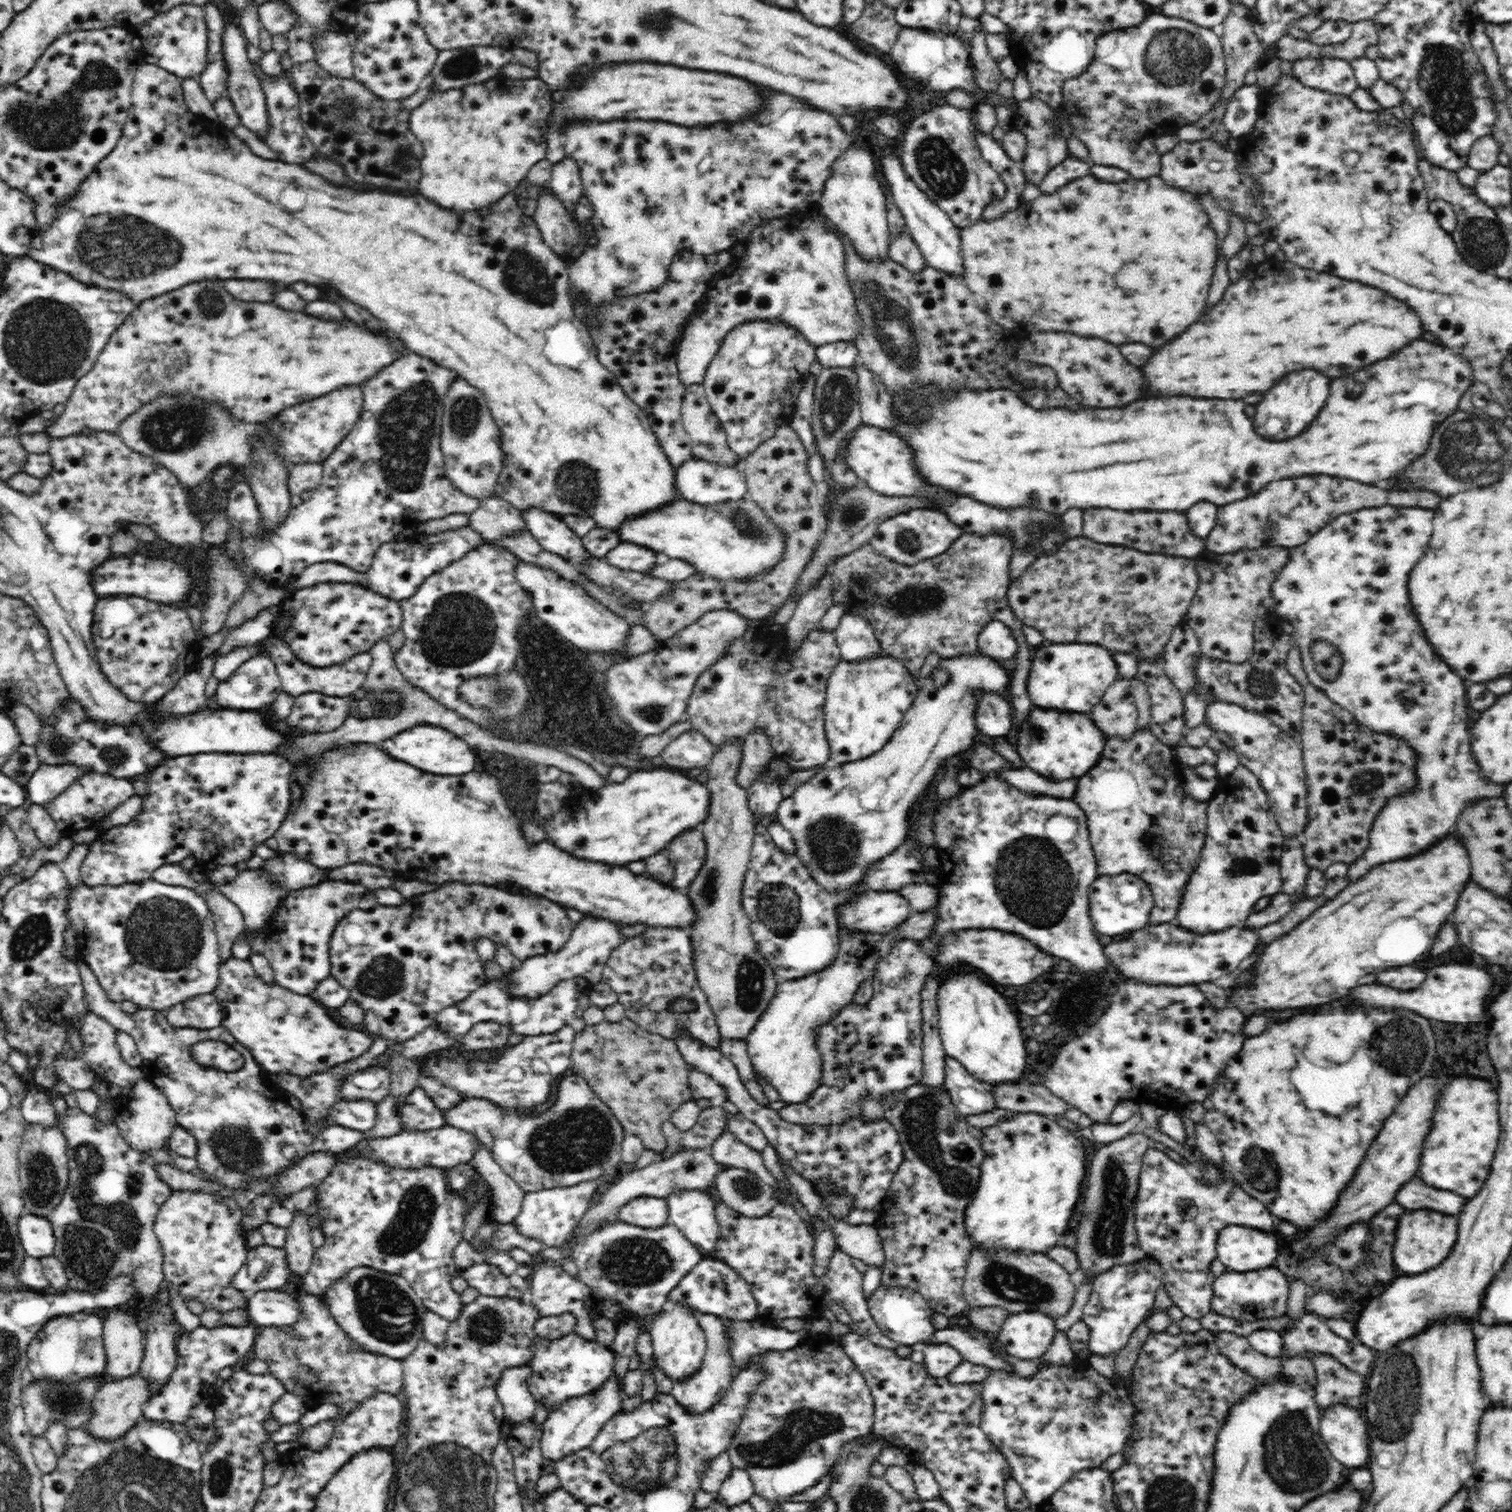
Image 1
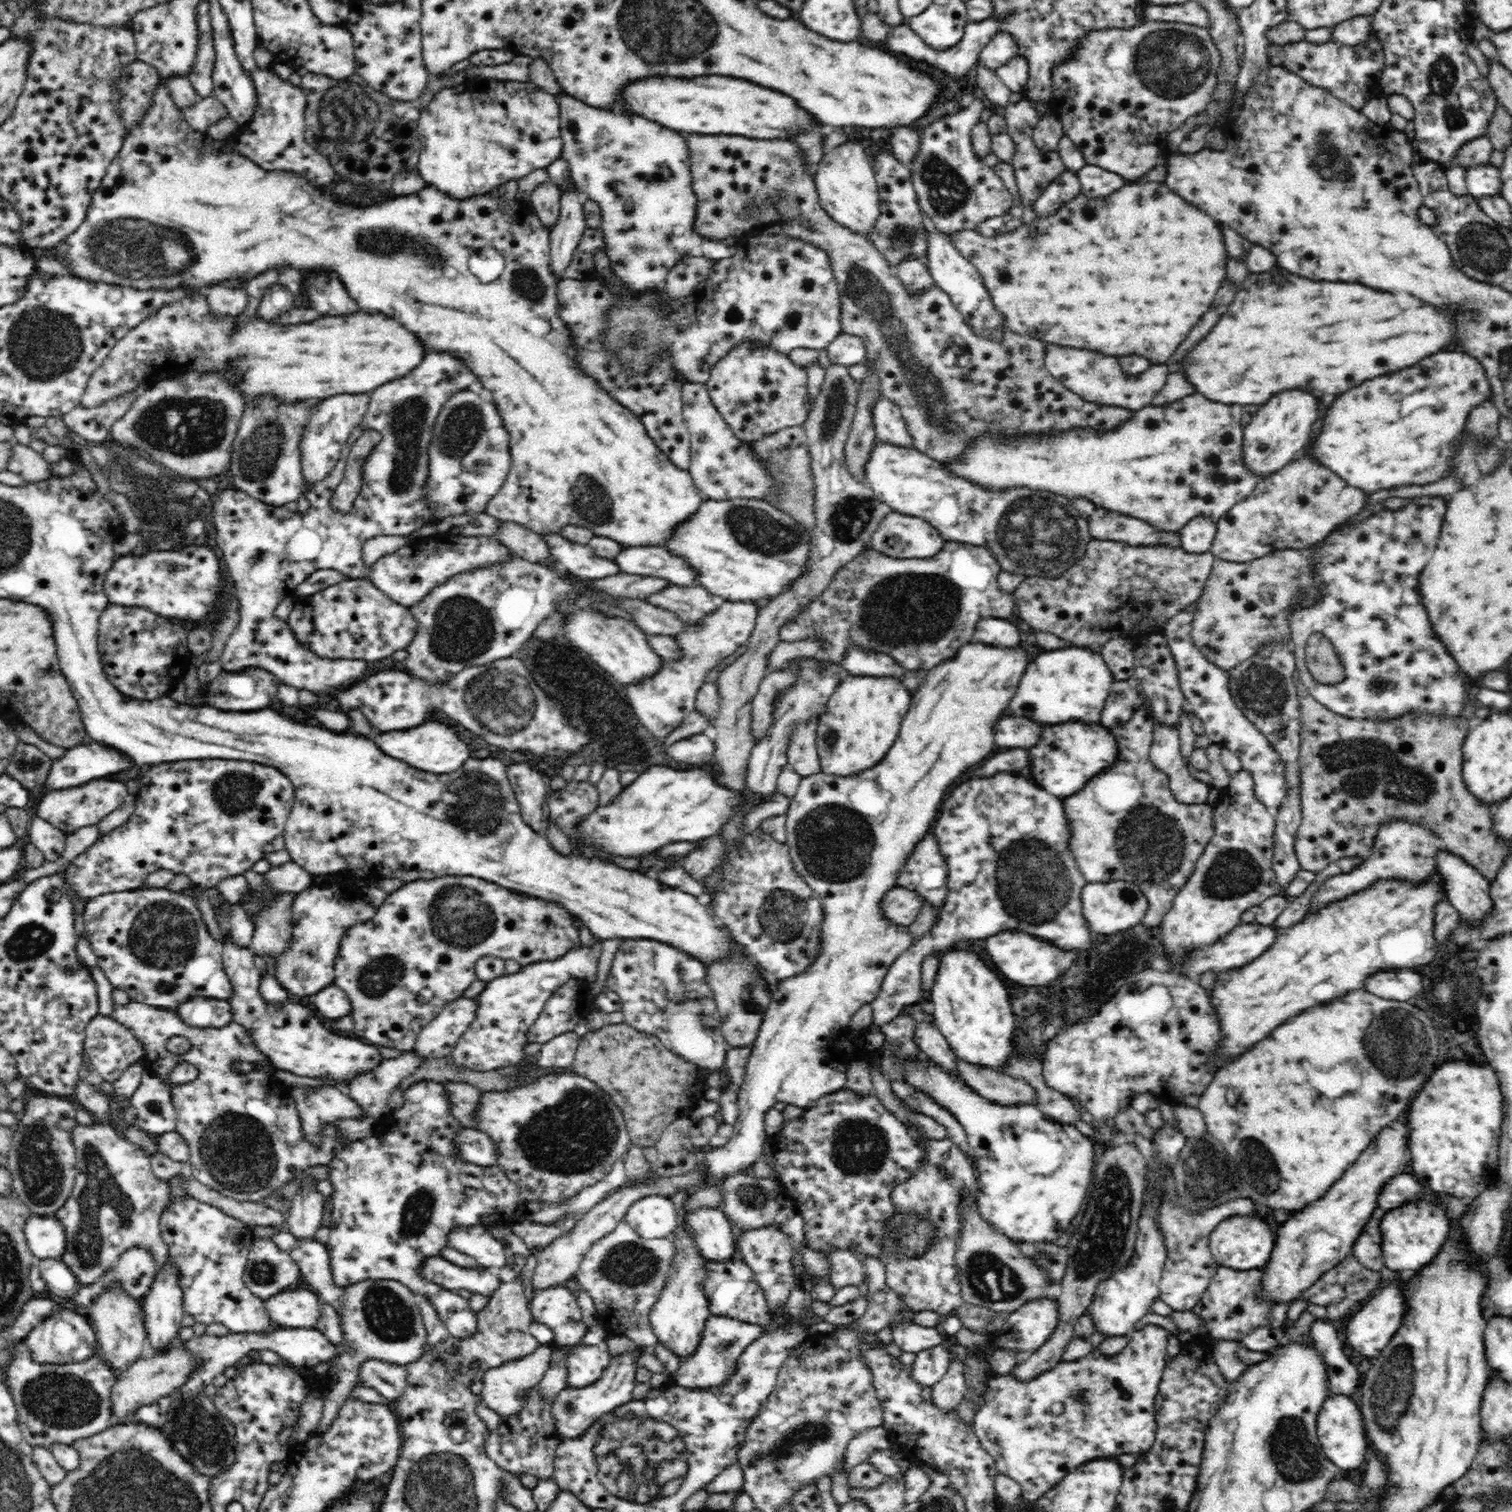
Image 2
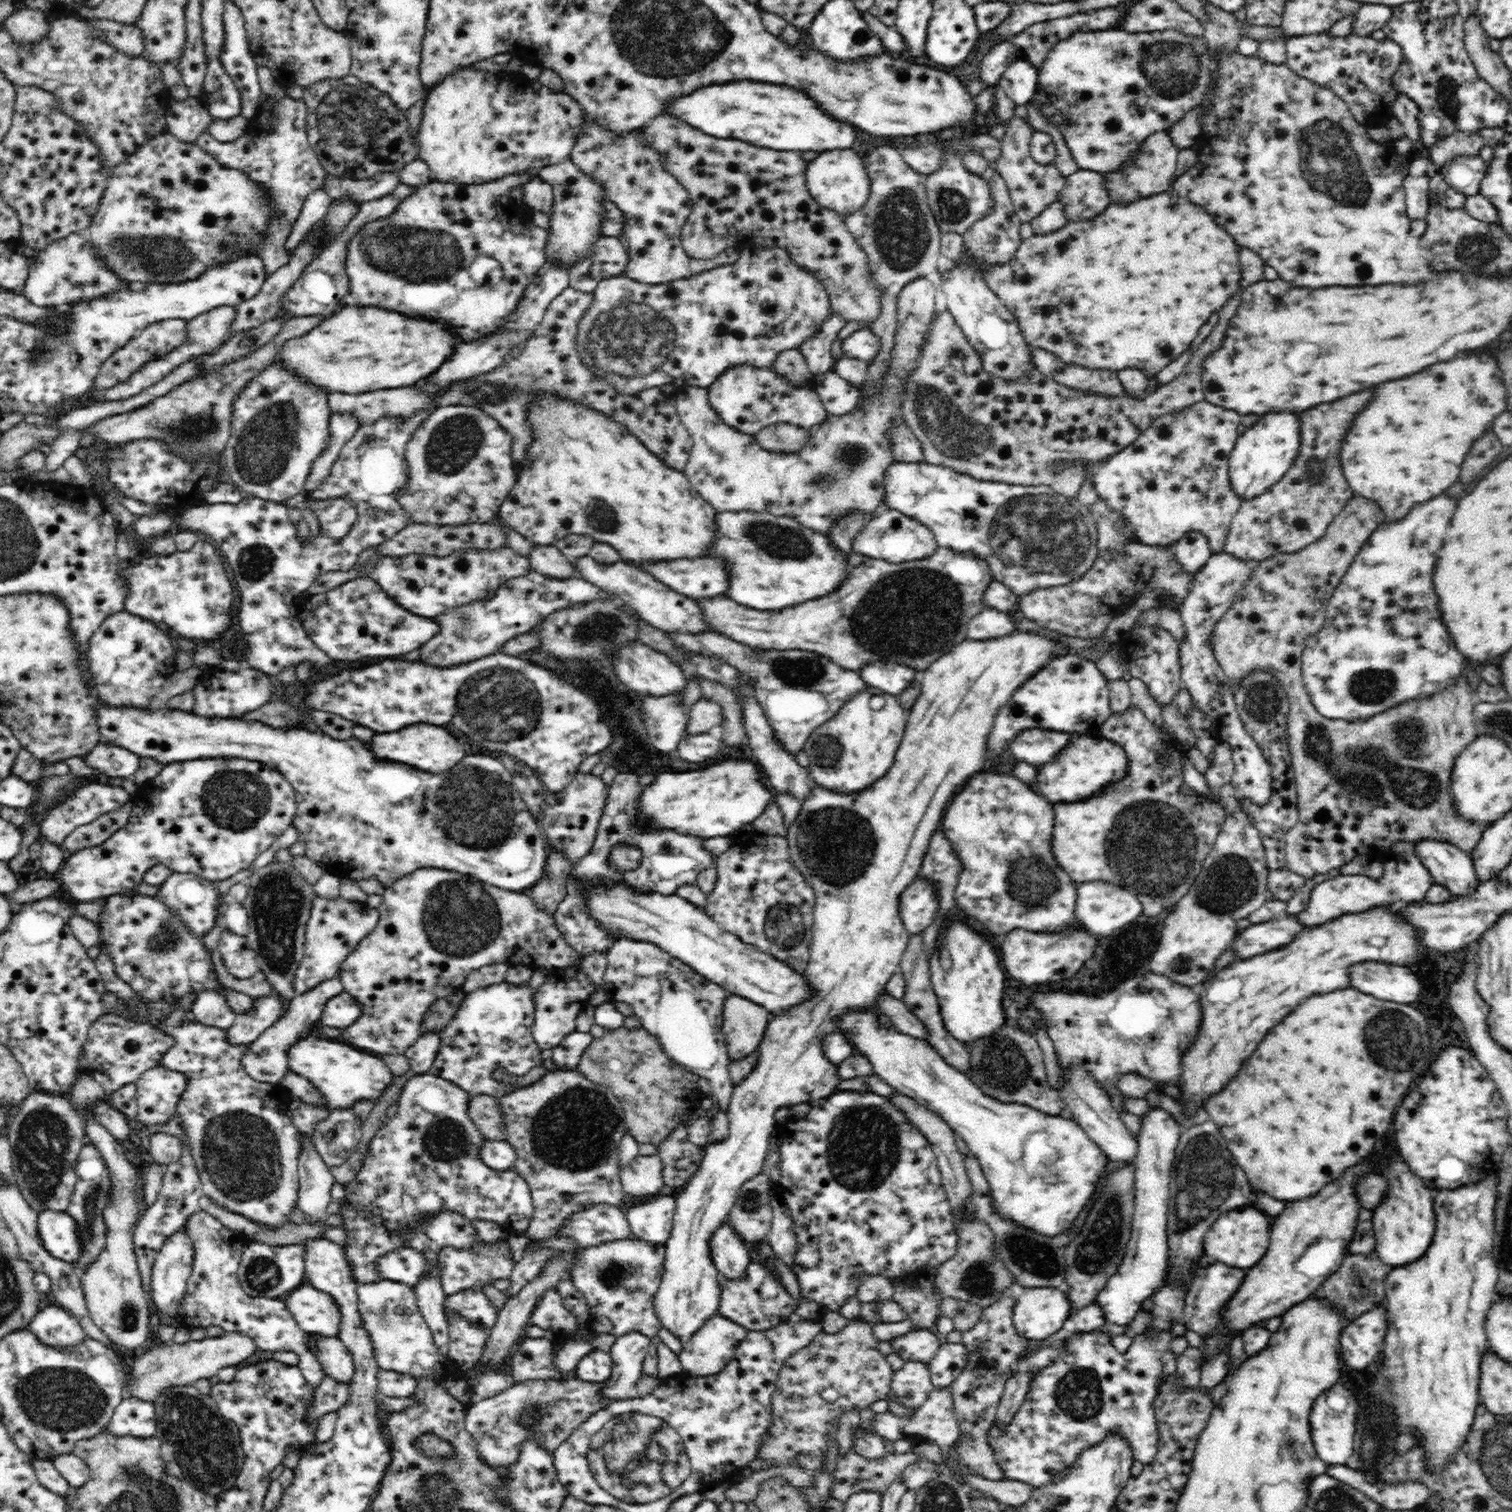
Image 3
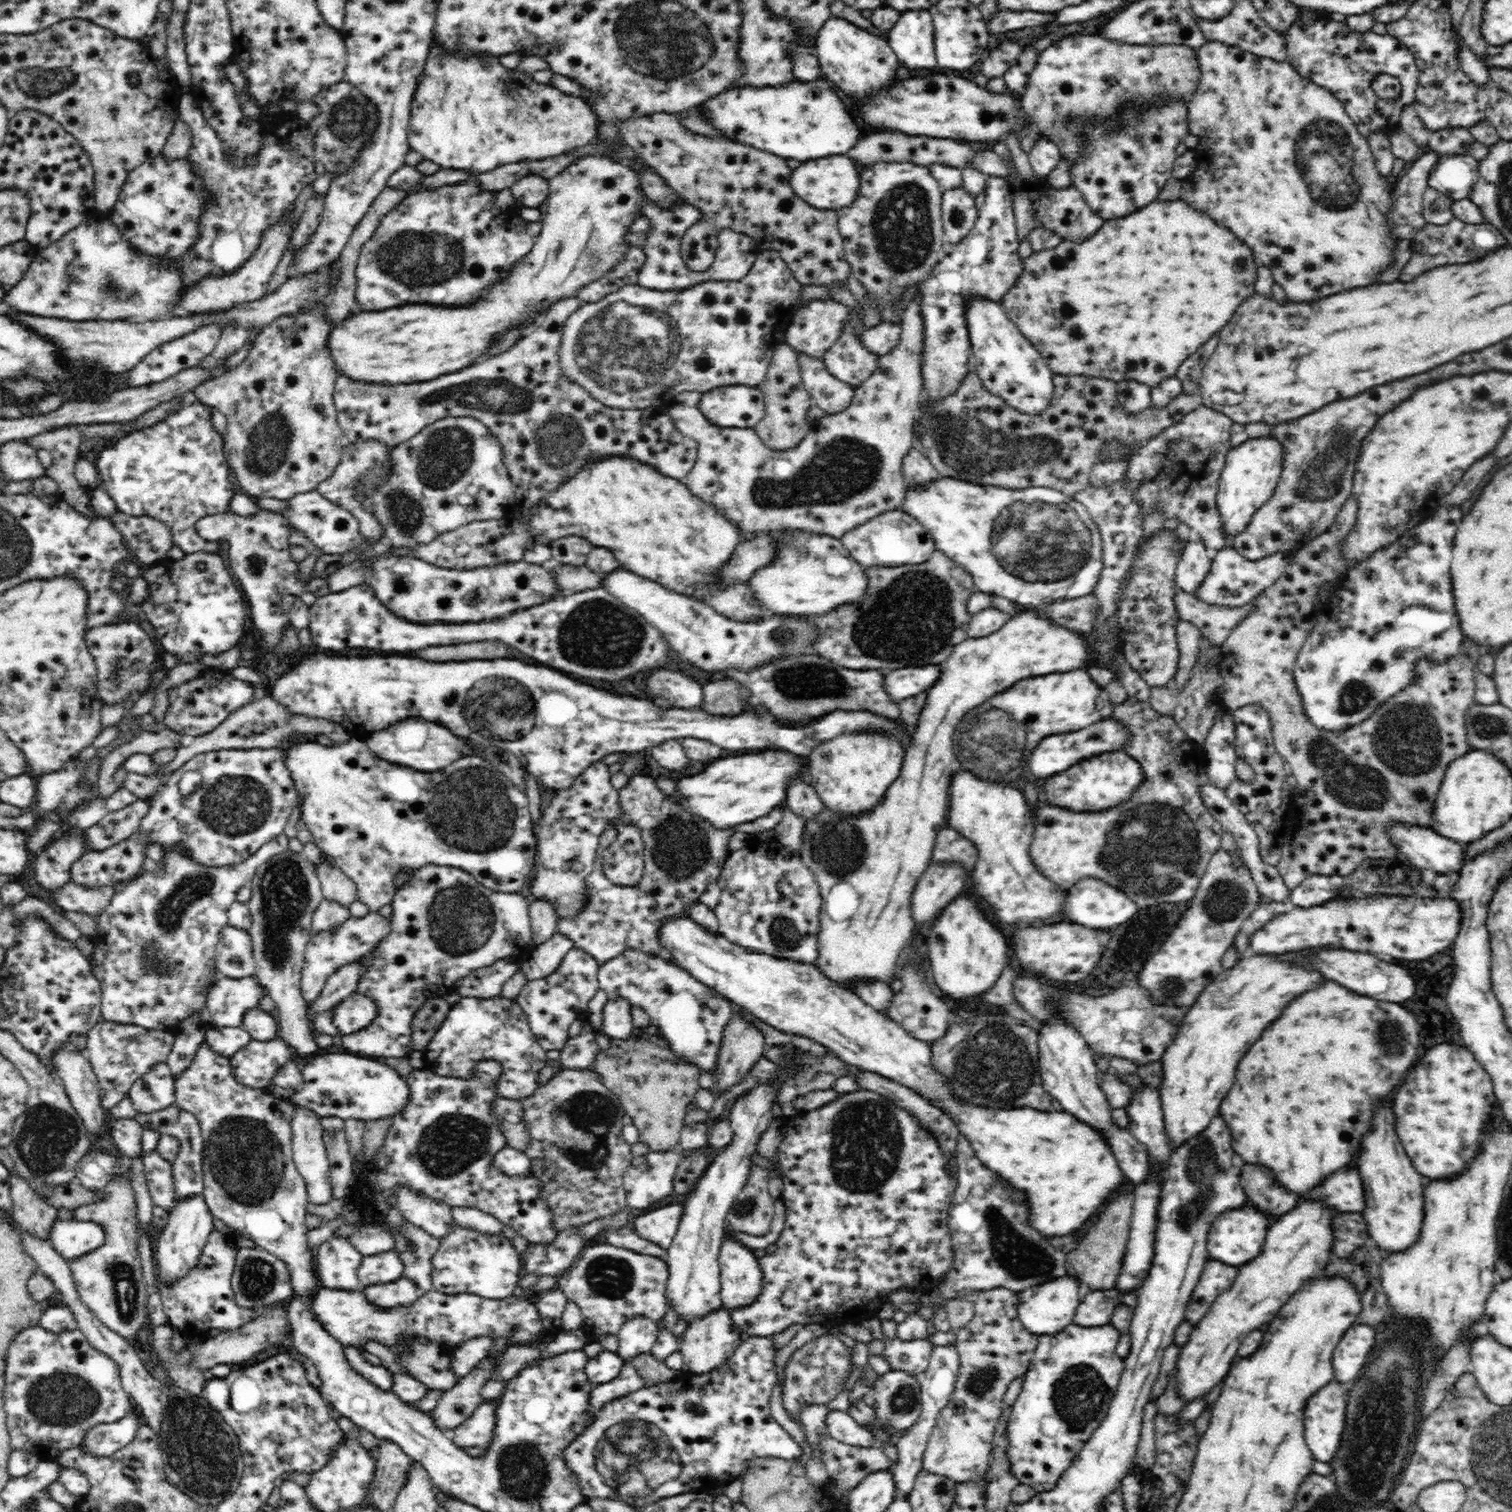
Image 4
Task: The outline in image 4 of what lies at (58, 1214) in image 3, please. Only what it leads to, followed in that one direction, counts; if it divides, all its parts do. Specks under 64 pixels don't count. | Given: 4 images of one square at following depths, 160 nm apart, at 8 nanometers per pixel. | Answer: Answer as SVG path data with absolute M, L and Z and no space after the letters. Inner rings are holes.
M57 1220L51 1234L52 1246L64 1259L76 1260L103 1246L105 1230L94 1221Z

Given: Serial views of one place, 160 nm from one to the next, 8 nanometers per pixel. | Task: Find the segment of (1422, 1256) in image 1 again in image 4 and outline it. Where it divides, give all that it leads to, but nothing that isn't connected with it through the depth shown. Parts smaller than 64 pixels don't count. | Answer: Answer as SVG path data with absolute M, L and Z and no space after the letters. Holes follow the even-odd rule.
M1382 1102L1378 1118L1374 1118L1374 1130L1362 1142L1362 1154L1358 1154L1356 1170L1362 1177L1365 1206L1362 1216L1370 1236L1385 1253L1398 1253L1412 1246L1420 1234L1424 1218L1424 1186L1430 1182L1416 1172L1406 1152L1402 1150L1398 1134L1394 1134L1394 1110L1390 1102Z

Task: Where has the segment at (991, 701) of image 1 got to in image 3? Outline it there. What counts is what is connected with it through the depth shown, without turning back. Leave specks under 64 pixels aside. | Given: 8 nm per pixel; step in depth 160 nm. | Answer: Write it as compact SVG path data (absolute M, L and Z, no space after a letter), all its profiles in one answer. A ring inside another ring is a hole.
M1024 730L1017 733L1018 738L1010 744L1012 754L1018 760L1024 760L1031 766L1040 766L1050 762L1066 742L1071 742L1072 735L1079 734L1056 734L1052 730Z

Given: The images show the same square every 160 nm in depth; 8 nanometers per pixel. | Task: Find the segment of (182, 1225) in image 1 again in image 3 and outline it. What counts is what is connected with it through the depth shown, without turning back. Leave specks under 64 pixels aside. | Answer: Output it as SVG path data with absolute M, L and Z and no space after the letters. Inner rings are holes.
M202 1210L191 1214L188 1219L189 1221L185 1223L185 1229L188 1236L193 1240L196 1254L194 1254L194 1268L187 1282L186 1293L183 1295L181 1305L178 1306L178 1327L186 1331L192 1331L196 1328L206 1329L210 1326L220 1327L225 1333L244 1333L250 1336L258 1344L260 1350L294 1352L299 1356L297 1366L303 1371L308 1384L314 1388L318 1387L323 1382L320 1361L306 1348L307 1333L299 1329L298 1323L291 1317L290 1310L287 1310L285 1301L281 1298L262 1298L262 1300L251 1298L240 1287L237 1271L243 1251L249 1243L247 1236L240 1236L239 1233L224 1227L220 1221Z

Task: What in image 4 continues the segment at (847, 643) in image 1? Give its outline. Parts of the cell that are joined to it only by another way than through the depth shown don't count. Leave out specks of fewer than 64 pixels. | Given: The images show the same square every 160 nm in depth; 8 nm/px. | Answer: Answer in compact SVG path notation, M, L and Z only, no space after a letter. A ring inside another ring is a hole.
M938 664L919 667L902 667L885 672L884 686L894 702L926 693L939 678Z

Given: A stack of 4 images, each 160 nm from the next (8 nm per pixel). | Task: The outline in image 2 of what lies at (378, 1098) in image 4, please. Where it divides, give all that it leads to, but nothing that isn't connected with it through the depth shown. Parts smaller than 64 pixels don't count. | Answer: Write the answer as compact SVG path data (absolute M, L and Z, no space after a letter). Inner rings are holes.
M226 935L222 944L222 960L223 967L227 977L230 979L232 986L232 995L229 1003L232 1009L233 1020L251 1034L256 1049L264 1058L270 1061L274 1068L290 1072L297 1077L308 1077L311 1079L326 1079L336 1083L336 1087L345 1090L346 1086L360 1075L372 1072L383 1061L379 1051L374 1045L364 1044L364 1041L352 1040L344 1038L344 1036L336 1036L332 1032L328 1032L322 1022L314 1016L312 1008L308 1010L306 1006L298 1004L298 1000L290 1002L286 999L283 1003L267 1003L264 996L260 994L259 984L260 975L256 964L254 963L254 952L248 947L238 946L237 943Z

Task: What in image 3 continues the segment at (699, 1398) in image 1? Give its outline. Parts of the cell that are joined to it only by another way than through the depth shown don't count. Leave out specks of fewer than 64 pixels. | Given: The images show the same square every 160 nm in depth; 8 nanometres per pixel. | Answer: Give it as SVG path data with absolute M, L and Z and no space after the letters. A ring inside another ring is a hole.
M716 1314L710 1318L688 1341L684 1342L679 1359L683 1370L689 1376L708 1376L708 1374L718 1374L724 1369L730 1358L734 1356L737 1346L745 1339L749 1331L736 1322Z

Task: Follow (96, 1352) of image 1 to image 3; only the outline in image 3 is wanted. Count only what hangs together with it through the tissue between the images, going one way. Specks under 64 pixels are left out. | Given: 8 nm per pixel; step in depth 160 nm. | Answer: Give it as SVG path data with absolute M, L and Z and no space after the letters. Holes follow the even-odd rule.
M43 1305L28 1327L30 1333L39 1338L44 1345L54 1348L76 1346L87 1336L78 1320L62 1307Z

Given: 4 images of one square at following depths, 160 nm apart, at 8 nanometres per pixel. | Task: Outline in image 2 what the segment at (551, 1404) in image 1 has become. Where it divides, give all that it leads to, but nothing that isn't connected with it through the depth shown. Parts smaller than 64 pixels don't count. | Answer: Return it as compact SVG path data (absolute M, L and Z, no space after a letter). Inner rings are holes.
M572 1346L568 1347L567 1385L574 1389L582 1389L593 1385L602 1376L610 1364L611 1354L603 1347Z

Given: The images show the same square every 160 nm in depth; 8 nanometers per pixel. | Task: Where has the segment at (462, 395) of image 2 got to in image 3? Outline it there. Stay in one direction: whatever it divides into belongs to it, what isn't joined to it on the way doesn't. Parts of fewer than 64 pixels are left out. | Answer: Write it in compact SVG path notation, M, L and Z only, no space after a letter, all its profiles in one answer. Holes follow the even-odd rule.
M438 407L409 441L405 455L406 462L410 462L410 482L402 490L402 506L406 506L406 514L414 514L413 524L456 526L484 523L498 516L499 506L515 485L518 470L513 464L513 438L496 419L479 407Z

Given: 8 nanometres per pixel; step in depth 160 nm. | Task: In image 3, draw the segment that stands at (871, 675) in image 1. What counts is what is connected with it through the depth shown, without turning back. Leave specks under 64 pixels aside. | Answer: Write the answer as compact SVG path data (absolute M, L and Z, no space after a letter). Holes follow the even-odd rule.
M870 686L864 688L859 691L858 695L847 699L834 718L815 728L810 738L804 743L803 750L809 758L809 766L807 767L809 774L818 786L836 791L838 794L858 794L860 791L874 786L890 770L896 751L903 741L902 737L908 718L909 711L905 710L897 696L886 694L882 690ZM872 696L882 696L884 699L884 706L879 710L870 707Z

